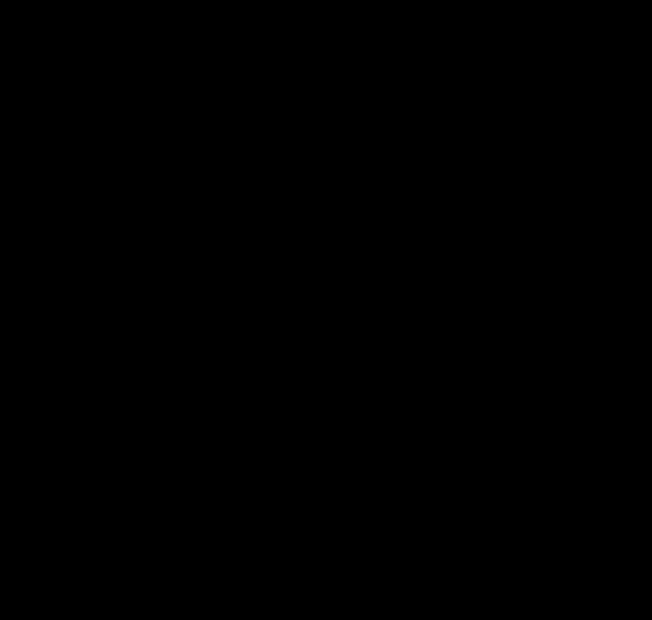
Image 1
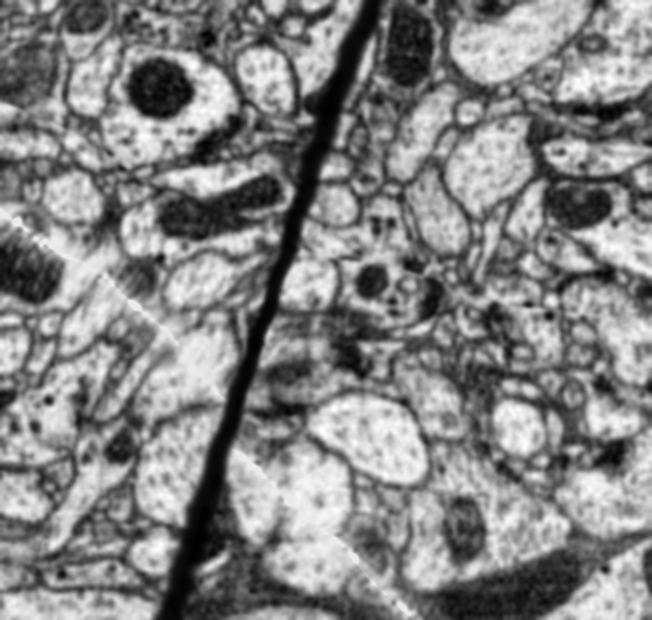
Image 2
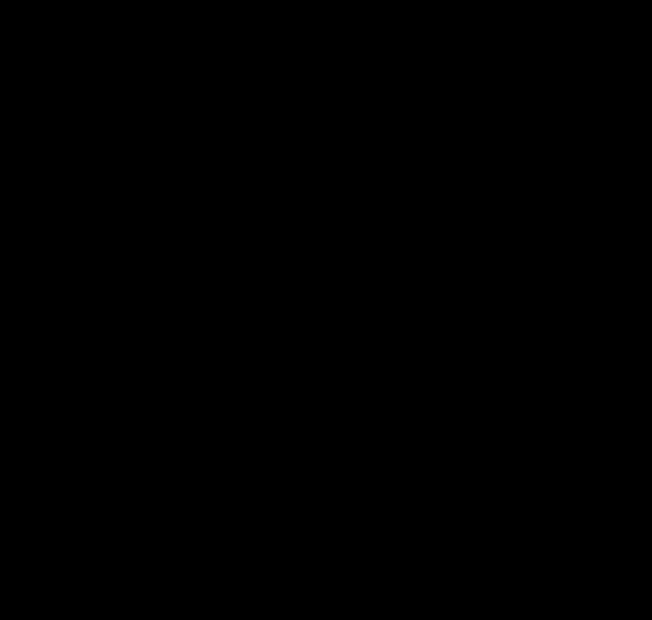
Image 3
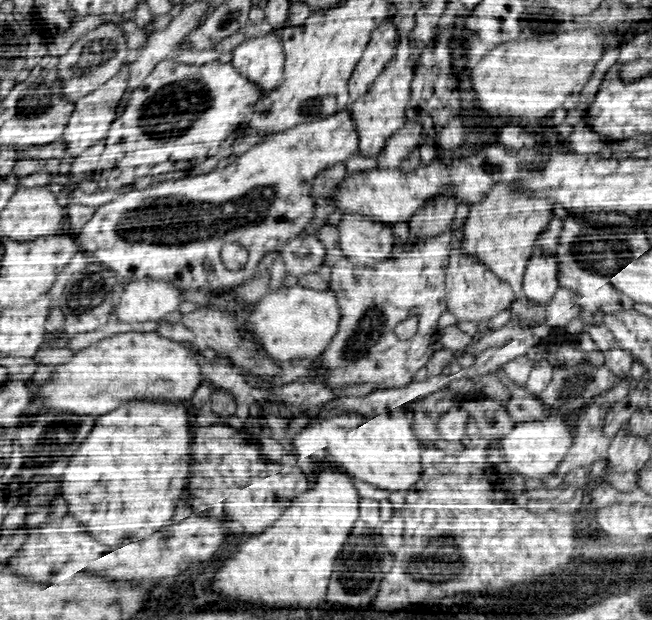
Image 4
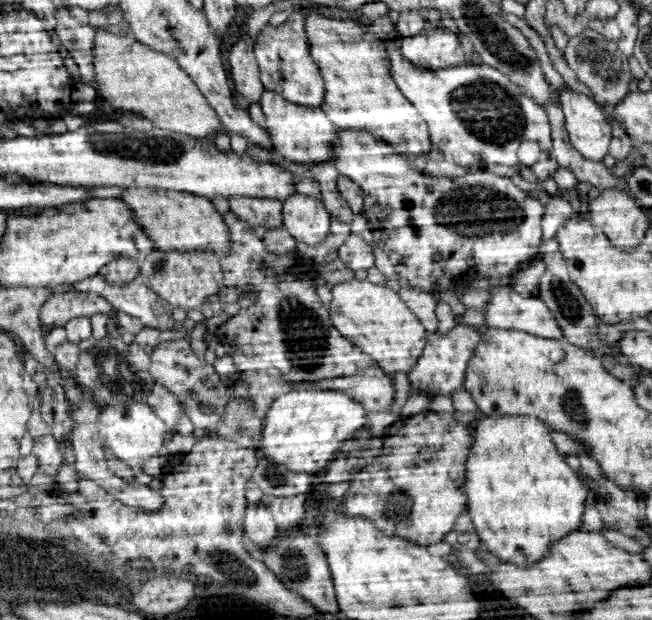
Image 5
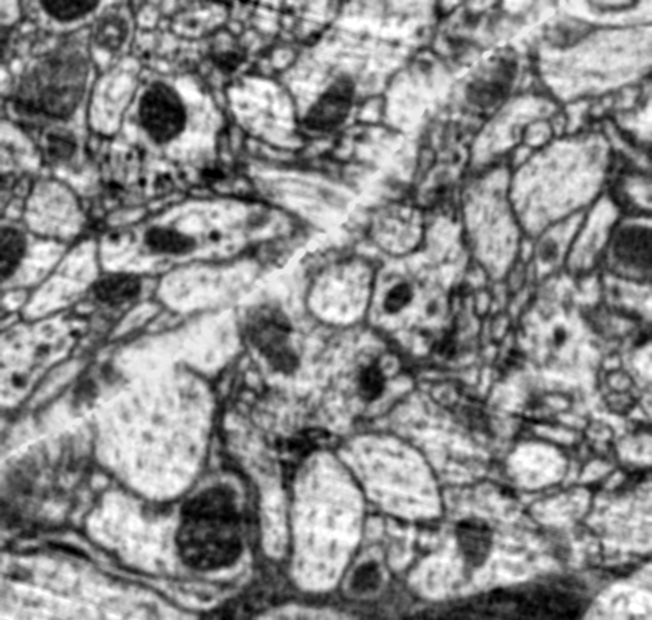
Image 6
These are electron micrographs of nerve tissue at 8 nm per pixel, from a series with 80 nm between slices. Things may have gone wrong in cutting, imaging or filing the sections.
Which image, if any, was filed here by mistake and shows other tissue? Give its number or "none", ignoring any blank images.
none

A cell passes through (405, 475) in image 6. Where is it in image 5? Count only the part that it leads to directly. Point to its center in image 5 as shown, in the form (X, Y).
(302, 429)

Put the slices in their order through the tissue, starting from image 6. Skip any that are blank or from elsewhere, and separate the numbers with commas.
6, 2, 4, 5

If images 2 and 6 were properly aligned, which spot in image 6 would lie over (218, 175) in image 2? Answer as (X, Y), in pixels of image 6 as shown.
(217, 206)

